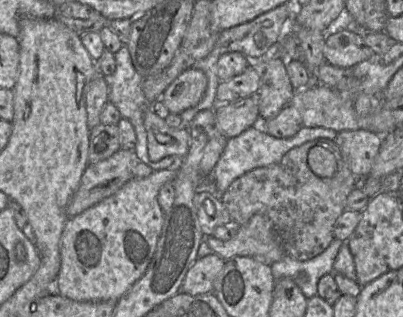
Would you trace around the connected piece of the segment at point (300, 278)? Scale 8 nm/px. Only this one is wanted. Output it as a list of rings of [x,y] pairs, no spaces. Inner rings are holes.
[[[335,239],[316,257],[299,261],[285,255],[280,261],[270,265],[275,281],[282,278],[292,279],[303,295],[310,299],[317,295],[317,285],[320,278],[333,273],[333,264],[343,241]]]

